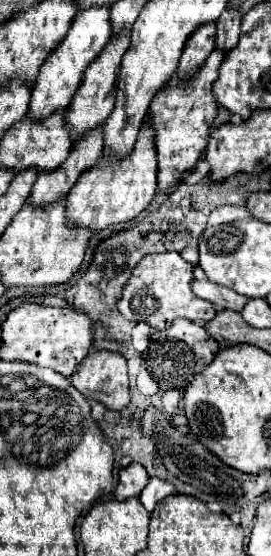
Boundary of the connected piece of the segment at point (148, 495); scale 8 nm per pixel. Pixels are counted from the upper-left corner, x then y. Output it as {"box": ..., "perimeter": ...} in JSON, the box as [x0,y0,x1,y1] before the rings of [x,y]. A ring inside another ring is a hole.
{"box":[140,479,174,511],"perimeter":[[[150,479],[148,485],[146,485],[146,487],[142,489],[142,493],[140,493],[140,501],[142,501],[142,505],[144,505],[148,511],[152,511],[158,501],[166,499],[166,497],[172,495],[172,493],[174,493],[174,485],[172,485],[172,483],[164,481],[164,479]]]}

